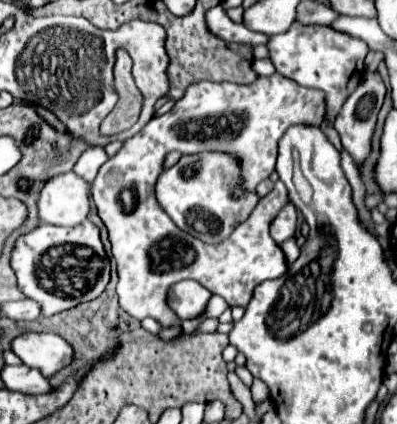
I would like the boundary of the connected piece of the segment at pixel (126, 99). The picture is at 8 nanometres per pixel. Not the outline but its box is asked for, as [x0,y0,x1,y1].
[100,51,142,135]

